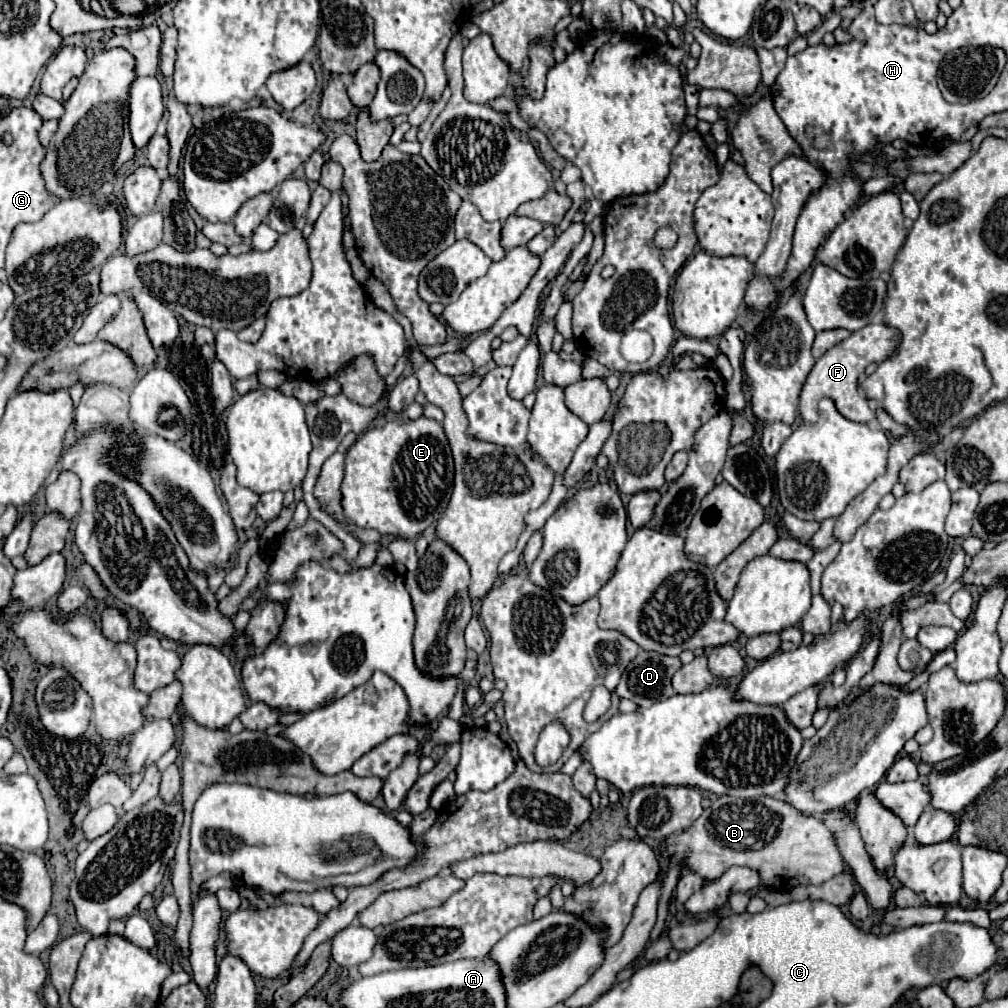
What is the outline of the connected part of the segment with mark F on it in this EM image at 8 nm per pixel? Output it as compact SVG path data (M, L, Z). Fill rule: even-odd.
M866 325L858 331L854 331L846 341L838 343L834 349L826 351L816 365L812 367L812 371L806 377L806 383L802 387L800 393L800 415L806 423L814 423L816 415L818 415L818 401L822 397L830 397L836 405L836 409L850 421L858 421L858 423L872 423L876 419L874 411L868 405L868 399L864 395L858 395L858 377L864 373L864 369L876 361L882 363L884 359L888 359L896 347L900 343L900 331L894 327L886 327L882 325Z

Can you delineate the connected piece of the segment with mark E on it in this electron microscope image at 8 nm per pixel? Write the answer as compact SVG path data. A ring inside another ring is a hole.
M420 417L416 421L406 419L406 423L390 421L384 427L374 427L360 435L346 453L344 479L340 485L344 517L360 529L376 529L382 537L414 539L442 517L452 495L452 485L454 461L442 425L428 417Z

